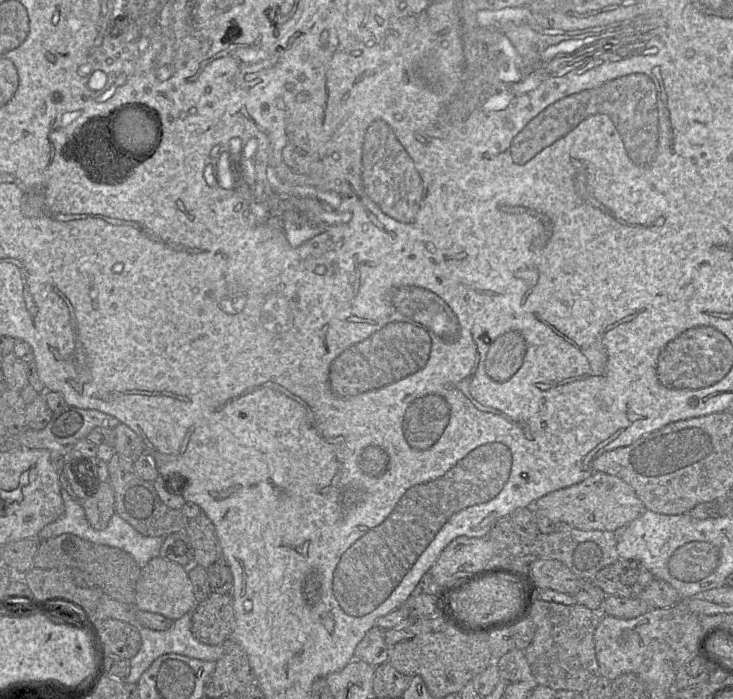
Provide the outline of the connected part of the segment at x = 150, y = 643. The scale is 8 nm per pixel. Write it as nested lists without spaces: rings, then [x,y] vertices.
[[[189,611],[182,617],[174,620],[167,630],[156,631],[145,626],[138,626],[141,635],[141,648],[138,653],[130,659],[130,673],[126,682],[137,683],[142,673],[160,656],[165,654],[180,654],[189,658],[206,661],[217,661],[222,653],[222,645],[208,645],[199,642],[191,632],[191,617],[193,611]]]

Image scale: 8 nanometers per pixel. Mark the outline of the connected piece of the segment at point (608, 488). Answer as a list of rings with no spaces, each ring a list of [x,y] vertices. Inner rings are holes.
[[[594,471],[589,477],[566,488],[550,492],[536,500],[535,512],[566,523],[579,530],[615,531],[638,518],[644,504],[633,488],[617,476]]]

